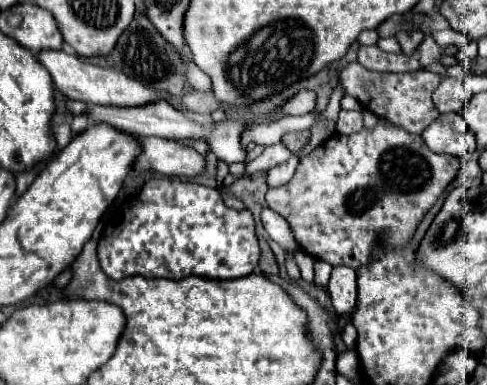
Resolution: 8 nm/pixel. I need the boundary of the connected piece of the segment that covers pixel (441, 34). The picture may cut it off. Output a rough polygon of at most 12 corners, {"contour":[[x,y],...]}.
{"contour":[[453,29],[433,33],[433,39],[441,45],[465,47],[469,39]]}

